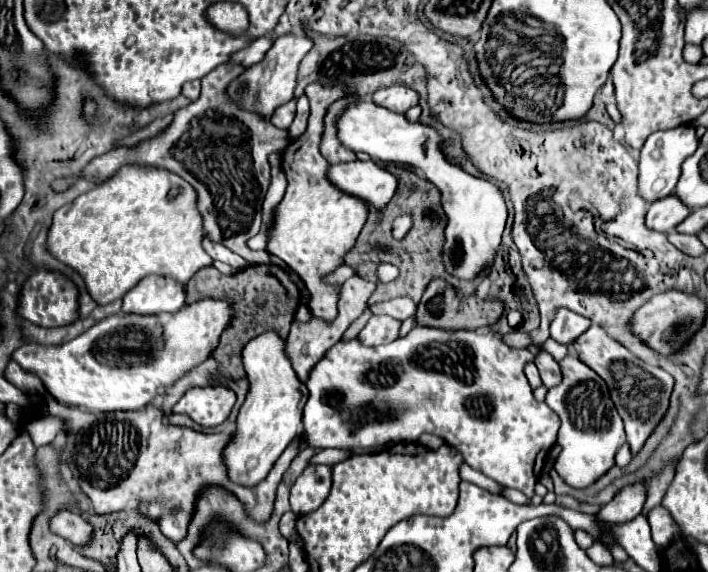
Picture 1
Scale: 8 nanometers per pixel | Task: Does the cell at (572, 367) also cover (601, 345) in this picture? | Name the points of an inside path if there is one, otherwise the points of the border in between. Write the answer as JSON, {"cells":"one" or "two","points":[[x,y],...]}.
{"cells":"two","points":[[570,348],[576,351],[578,358],[583,360],[584,364],[589,365],[598,376],[601,376],[606,381],[612,402],[615,404]]}

